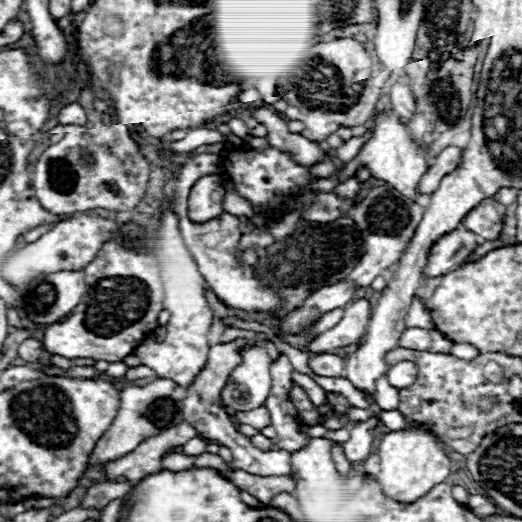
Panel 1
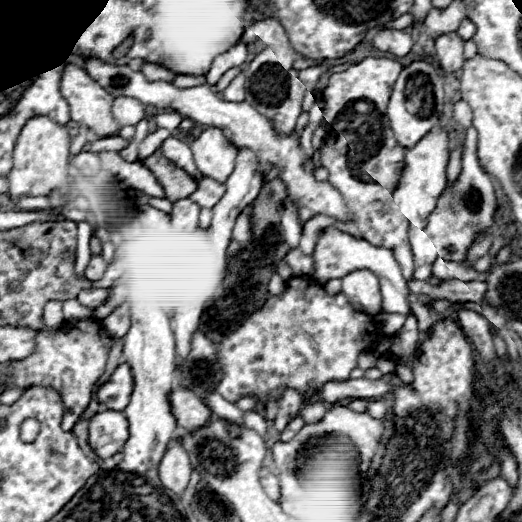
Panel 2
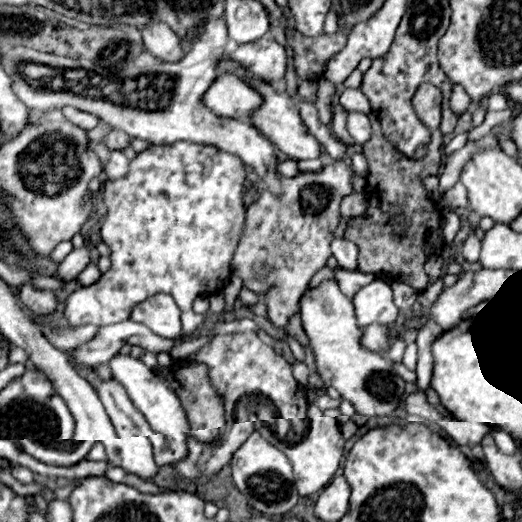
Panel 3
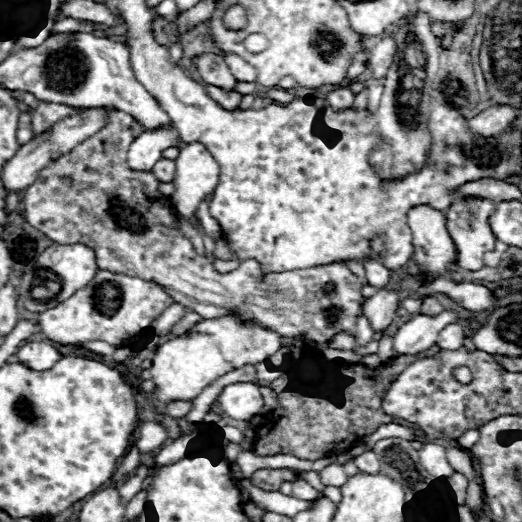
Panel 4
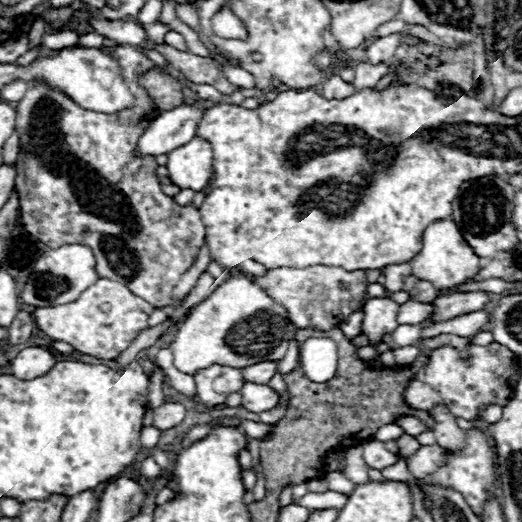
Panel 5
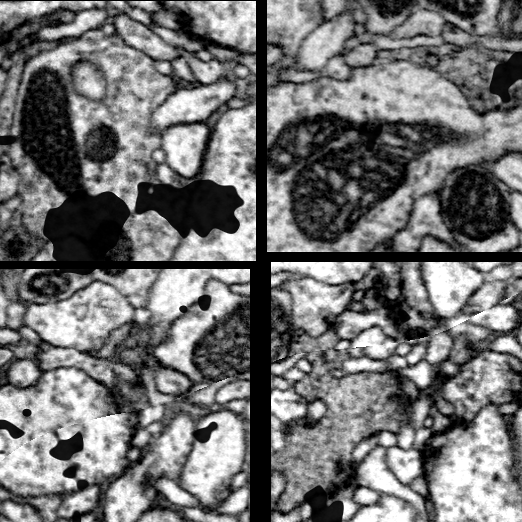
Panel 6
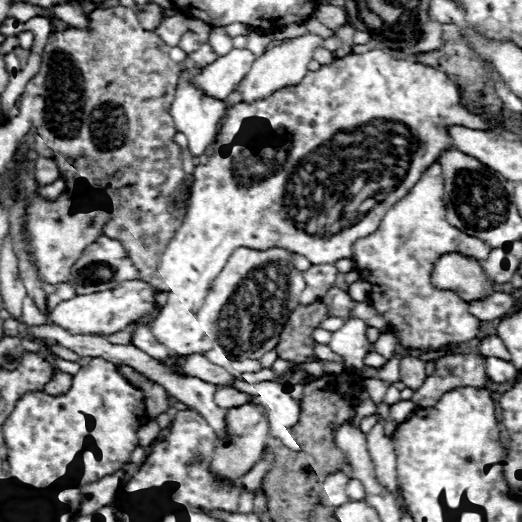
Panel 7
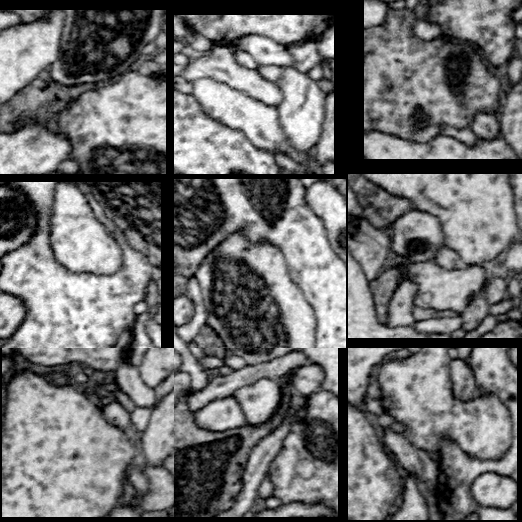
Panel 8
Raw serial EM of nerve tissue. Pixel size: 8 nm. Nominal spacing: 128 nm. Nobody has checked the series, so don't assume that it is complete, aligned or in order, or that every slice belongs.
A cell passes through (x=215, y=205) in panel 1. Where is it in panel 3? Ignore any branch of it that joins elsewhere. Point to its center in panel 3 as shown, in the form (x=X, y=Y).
(x=161, y=312)

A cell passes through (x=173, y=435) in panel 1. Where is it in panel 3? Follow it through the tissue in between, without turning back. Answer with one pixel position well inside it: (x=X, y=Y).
(x=396, y=352)

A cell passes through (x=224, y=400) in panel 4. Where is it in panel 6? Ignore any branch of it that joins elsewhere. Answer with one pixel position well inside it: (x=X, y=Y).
(x=288, y=406)

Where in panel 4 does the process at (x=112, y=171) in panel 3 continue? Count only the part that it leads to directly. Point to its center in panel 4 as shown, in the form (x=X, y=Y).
(x=341, y=99)

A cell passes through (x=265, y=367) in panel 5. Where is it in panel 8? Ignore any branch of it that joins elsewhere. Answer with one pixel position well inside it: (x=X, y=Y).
(x=306, y=379)

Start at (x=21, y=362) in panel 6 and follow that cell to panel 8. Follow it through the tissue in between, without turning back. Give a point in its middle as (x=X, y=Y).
(x=462, y=379)

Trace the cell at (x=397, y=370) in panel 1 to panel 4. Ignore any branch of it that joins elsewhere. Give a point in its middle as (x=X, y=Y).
(x=419, y=334)

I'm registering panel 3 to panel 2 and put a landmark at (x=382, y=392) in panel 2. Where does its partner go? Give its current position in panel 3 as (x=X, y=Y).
(x=82, y=259)

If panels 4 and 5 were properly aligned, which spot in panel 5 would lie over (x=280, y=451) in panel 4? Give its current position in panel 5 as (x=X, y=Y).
(x=288, y=444)

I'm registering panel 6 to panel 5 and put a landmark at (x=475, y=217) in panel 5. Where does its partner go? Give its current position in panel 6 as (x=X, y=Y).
(x=463, y=219)

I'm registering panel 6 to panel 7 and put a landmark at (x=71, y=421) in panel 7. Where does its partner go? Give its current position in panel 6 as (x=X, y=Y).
(x=41, y=422)

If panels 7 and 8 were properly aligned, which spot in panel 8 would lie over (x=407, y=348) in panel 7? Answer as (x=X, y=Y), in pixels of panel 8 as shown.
(x=107, y=354)

